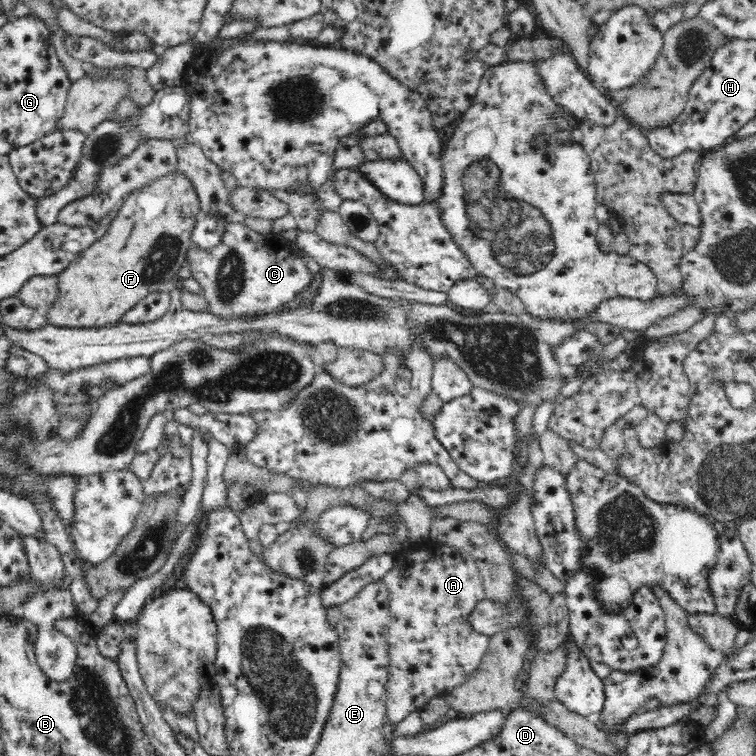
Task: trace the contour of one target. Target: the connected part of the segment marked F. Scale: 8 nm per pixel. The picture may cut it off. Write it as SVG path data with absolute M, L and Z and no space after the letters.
M179 170L132 190L120 202L104 236L57 275L59 296L45 312L49 324L66 328L112 325L148 294L164 290L187 266L192 232L200 214L198 193Z

